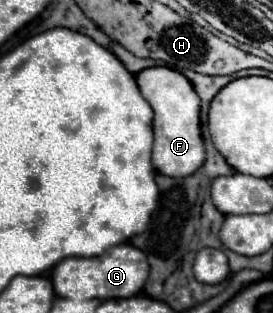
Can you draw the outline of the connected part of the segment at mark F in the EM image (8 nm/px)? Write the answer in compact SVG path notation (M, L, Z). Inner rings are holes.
M167 66L145 68L135 74L137 86L143 98L153 108L153 166L165 176L189 176L205 162L205 148L201 140L201 122L199 122L199 96L195 94L191 82L177 70Z

